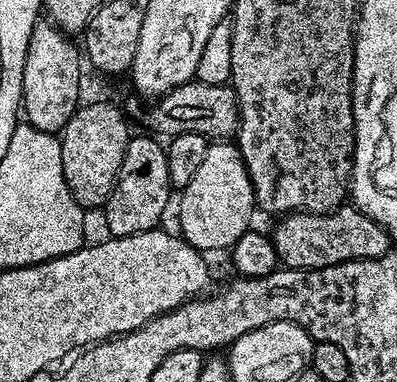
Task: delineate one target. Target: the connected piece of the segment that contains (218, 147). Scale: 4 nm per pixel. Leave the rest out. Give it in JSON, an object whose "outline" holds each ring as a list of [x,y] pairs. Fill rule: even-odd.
{"outline":[[[210,143],[207,155],[191,182],[180,189],[181,205],[177,208],[177,220],[181,223],[180,235],[191,247],[202,254],[232,249],[243,234],[250,231],[255,213],[253,183],[247,166],[236,143]]]}

